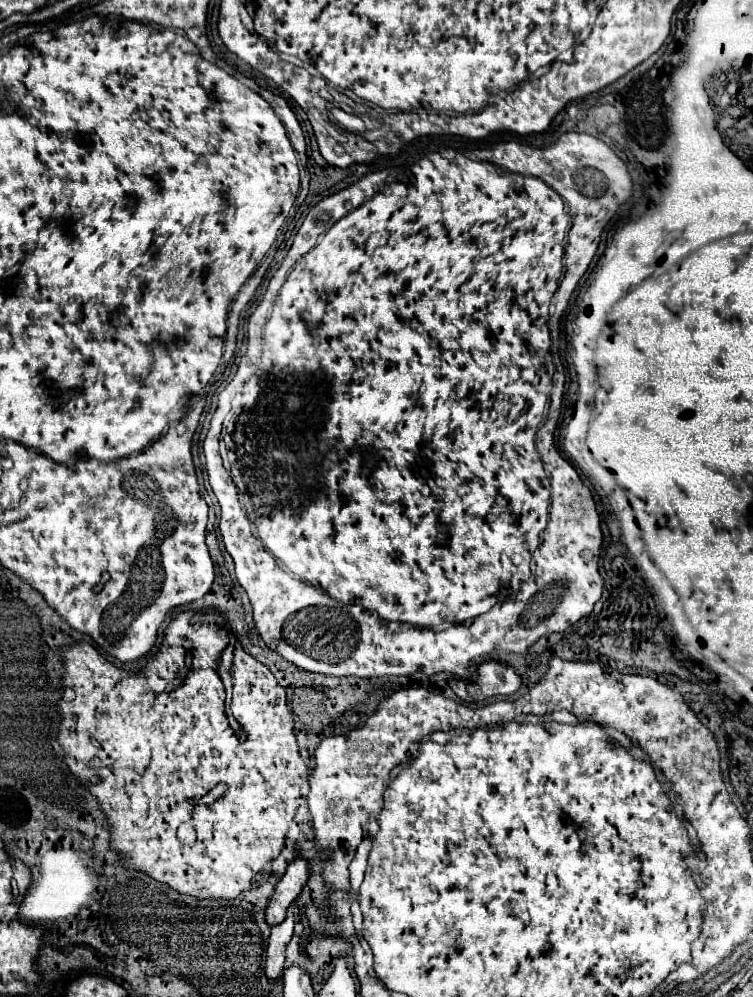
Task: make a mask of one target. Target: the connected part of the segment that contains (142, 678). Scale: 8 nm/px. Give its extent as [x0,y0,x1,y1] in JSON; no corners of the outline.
[59,610,307,898]

